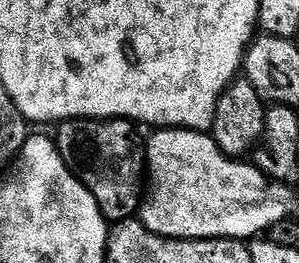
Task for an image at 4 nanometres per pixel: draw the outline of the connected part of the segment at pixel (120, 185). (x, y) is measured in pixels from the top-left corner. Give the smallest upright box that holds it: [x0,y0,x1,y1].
[54,119,145,224]

